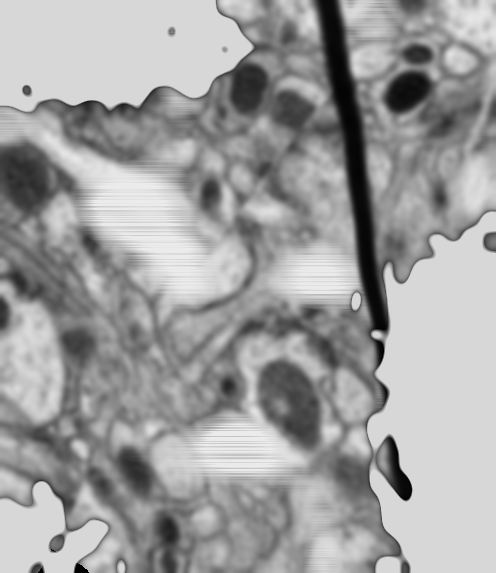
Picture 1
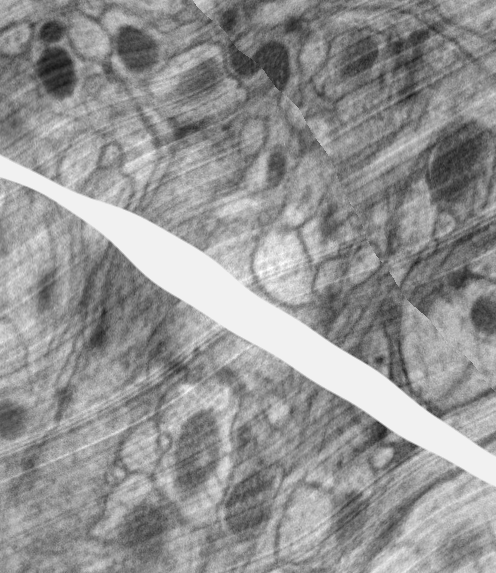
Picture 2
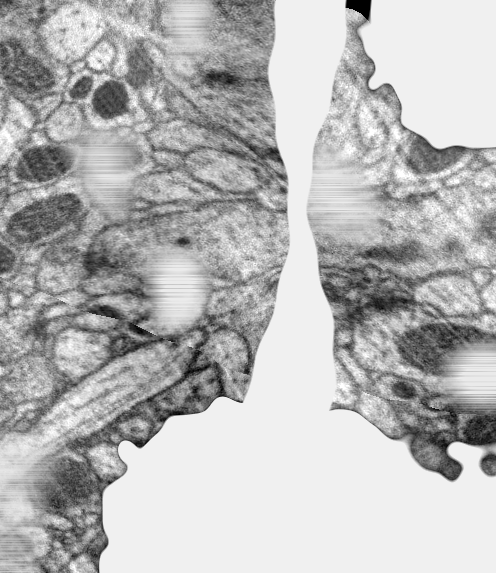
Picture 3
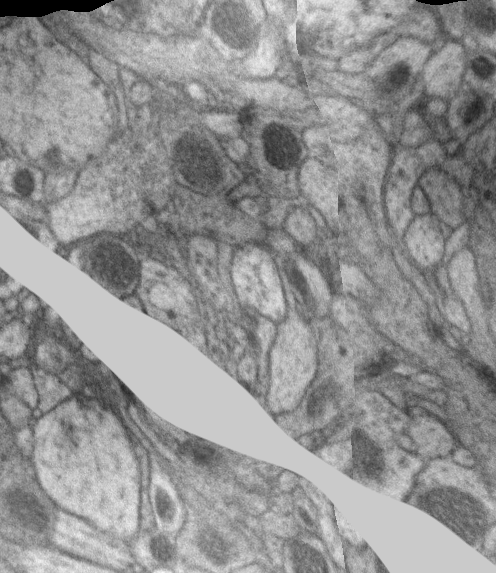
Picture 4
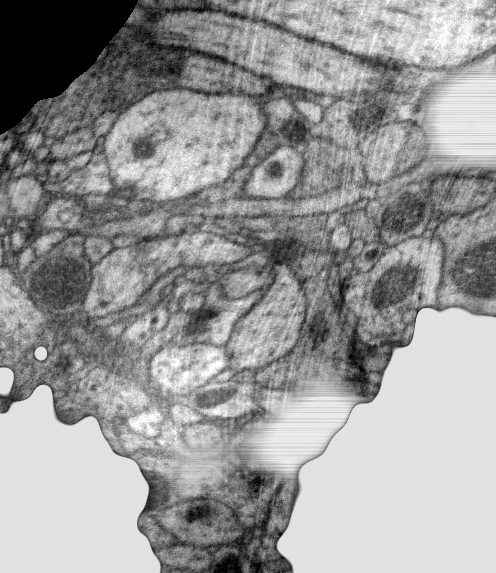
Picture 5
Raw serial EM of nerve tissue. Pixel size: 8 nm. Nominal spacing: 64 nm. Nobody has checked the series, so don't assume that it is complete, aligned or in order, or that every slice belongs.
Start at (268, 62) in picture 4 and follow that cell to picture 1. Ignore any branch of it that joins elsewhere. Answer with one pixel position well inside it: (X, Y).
(243, 8)

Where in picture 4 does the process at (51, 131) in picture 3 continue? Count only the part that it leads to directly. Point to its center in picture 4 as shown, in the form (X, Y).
(446, 70)

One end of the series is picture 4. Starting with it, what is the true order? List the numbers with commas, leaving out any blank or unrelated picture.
4, 5, 2, 1, 3

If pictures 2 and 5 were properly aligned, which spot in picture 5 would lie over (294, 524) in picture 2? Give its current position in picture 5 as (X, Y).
(393, 160)

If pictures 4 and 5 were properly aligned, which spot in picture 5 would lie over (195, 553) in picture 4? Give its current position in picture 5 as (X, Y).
(327, 159)

